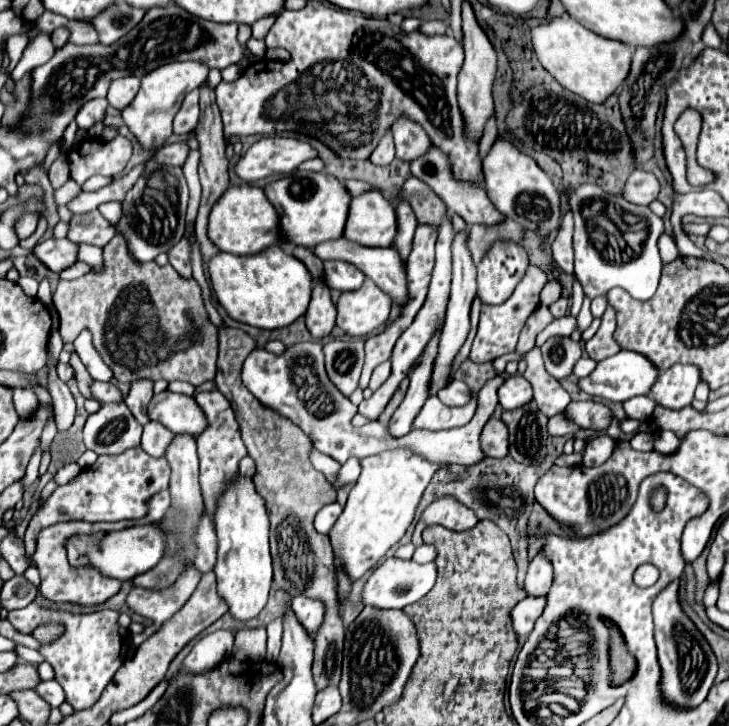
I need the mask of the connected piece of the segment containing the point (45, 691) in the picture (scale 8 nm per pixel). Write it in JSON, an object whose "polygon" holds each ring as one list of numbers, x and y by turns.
{"polygon":[[48,680,48,682,40,682,36,692,52,706,52,708,58,708,64,700,66,700,66,694,62,690,62,686,56,682,56,680]]}

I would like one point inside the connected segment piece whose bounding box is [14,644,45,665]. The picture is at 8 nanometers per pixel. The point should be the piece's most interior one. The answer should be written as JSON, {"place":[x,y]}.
{"place":[28,655]}

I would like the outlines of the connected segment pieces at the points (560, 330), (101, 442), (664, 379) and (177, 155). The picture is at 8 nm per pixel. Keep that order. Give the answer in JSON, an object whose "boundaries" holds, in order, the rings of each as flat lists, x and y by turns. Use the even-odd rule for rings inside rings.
{"boundaries":[[[564,316,564,318,554,320,550,326,546,326,546,328,538,334,538,338,536,338,536,346,542,346,542,342,544,342,546,338,554,336,554,334,570,336,570,334,572,334,572,330,574,330,574,326,576,326,576,320,574,320,572,316]],[[124,402,116,404,102,404,96,414,90,414,84,426,84,444,88,450,96,454,122,454,128,448,140,446,142,426,136,422,132,412]],[[674,364,658,374,650,396,664,408,680,410,692,402,698,382,700,376,696,368,692,368,690,364]],[[174,142,174,144,166,144,164,148,160,148,160,152,156,152,156,160,160,160,160,164,170,164,170,166,182,166,188,158,188,144,186,142]]]}

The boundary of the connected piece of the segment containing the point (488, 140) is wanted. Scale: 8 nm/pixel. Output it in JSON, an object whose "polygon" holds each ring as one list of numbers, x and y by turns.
{"polygon":[[490,116,488,122,484,124,484,132,482,132,482,138,480,138,480,156,486,156,488,154,488,148,494,144,496,136,498,136,496,116]]}

